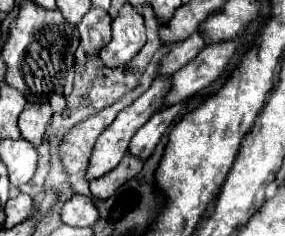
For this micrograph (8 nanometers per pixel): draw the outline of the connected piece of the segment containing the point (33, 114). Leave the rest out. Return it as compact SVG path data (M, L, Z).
M48 103L30 105L28 109L24 109L24 113L18 119L18 127L20 127L22 137L38 149L50 119L52 119L52 107Z

